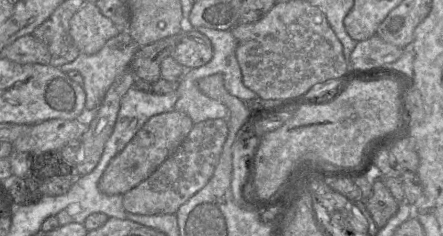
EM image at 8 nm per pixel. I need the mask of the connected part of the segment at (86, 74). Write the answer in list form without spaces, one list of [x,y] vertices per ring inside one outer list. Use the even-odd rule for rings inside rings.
[[[121,31],[110,38],[97,53],[92,55],[79,53],[75,60],[58,67],[65,73],[69,70],[76,70],[81,74],[83,78],[81,86],[86,94],[86,115],[90,115],[96,111],[116,77],[125,69],[130,68],[131,61],[138,48],[139,46],[133,40],[130,33],[128,31]]]

